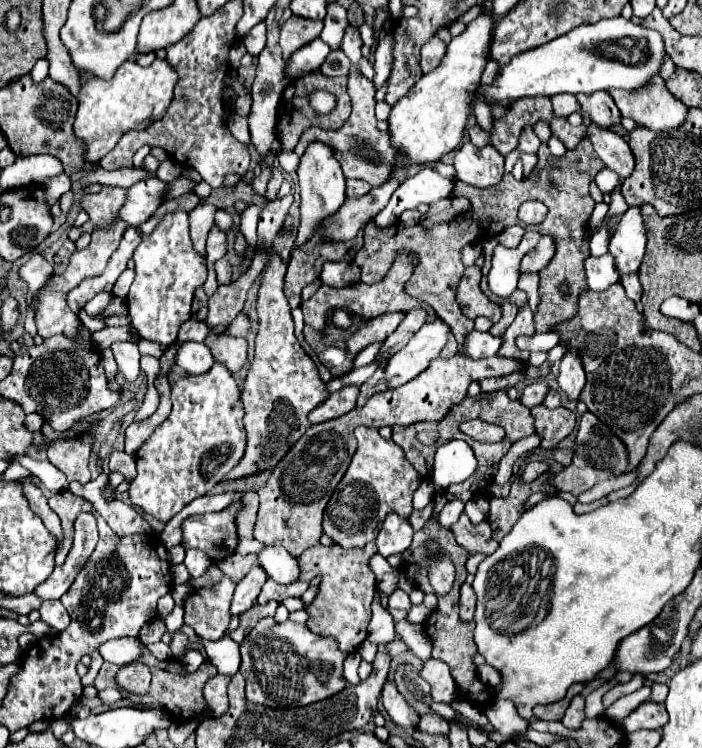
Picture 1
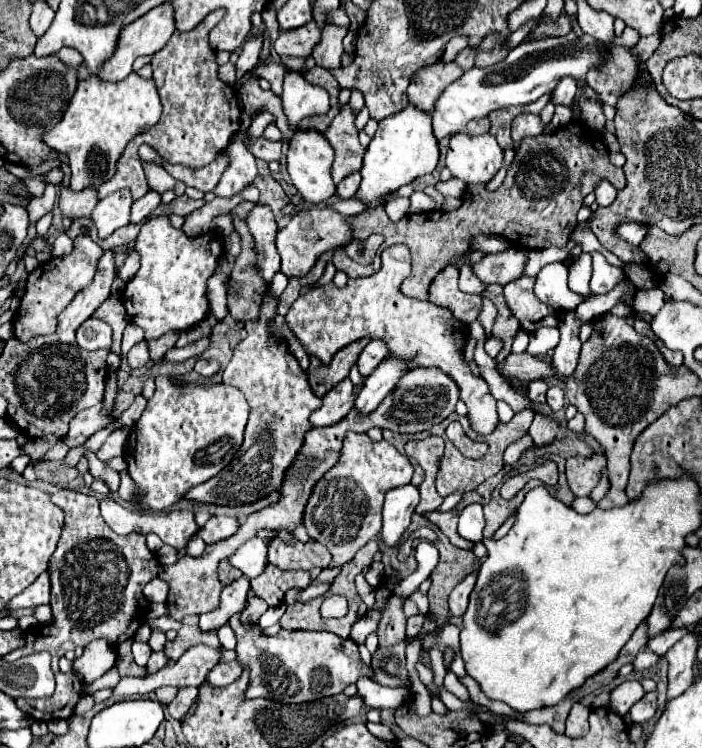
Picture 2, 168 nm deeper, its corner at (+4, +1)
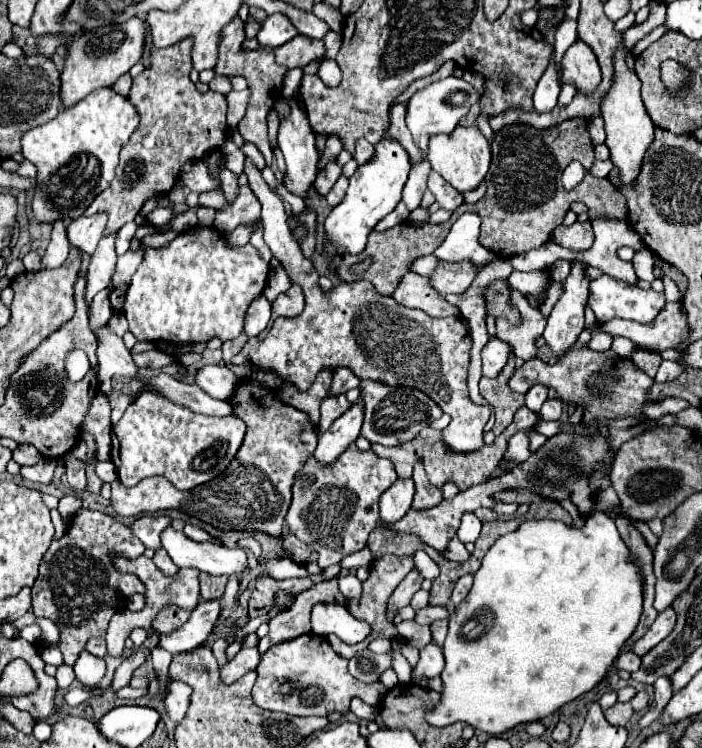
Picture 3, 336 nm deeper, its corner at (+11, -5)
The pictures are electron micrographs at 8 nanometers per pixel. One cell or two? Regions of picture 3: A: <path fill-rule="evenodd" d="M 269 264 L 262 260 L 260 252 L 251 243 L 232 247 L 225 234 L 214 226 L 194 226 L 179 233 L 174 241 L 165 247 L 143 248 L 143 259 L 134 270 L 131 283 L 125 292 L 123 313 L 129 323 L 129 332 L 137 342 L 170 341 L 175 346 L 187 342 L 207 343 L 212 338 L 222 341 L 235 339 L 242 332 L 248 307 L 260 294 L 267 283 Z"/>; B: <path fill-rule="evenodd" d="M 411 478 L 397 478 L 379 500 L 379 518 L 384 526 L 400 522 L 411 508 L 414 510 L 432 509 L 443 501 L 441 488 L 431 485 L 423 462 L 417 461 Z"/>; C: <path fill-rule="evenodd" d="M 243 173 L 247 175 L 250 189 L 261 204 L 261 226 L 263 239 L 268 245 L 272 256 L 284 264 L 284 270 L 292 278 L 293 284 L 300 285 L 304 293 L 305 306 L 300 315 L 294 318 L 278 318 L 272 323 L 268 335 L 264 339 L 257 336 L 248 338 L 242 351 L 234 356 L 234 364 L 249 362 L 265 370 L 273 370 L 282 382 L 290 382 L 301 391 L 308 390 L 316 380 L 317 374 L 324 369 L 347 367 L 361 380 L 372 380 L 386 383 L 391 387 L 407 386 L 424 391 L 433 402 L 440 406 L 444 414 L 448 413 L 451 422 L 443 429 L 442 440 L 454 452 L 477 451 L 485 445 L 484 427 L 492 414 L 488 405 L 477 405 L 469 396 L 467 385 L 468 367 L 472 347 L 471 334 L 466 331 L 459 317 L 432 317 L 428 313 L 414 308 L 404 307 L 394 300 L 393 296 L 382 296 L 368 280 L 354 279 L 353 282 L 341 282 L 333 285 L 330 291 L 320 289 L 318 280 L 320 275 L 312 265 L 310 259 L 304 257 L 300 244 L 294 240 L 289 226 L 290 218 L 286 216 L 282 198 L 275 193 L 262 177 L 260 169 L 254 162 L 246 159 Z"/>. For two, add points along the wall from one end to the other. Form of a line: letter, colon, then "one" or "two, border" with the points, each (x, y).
A: one
B: two, border (411, 478), (414, 484), (412, 507)
C: one

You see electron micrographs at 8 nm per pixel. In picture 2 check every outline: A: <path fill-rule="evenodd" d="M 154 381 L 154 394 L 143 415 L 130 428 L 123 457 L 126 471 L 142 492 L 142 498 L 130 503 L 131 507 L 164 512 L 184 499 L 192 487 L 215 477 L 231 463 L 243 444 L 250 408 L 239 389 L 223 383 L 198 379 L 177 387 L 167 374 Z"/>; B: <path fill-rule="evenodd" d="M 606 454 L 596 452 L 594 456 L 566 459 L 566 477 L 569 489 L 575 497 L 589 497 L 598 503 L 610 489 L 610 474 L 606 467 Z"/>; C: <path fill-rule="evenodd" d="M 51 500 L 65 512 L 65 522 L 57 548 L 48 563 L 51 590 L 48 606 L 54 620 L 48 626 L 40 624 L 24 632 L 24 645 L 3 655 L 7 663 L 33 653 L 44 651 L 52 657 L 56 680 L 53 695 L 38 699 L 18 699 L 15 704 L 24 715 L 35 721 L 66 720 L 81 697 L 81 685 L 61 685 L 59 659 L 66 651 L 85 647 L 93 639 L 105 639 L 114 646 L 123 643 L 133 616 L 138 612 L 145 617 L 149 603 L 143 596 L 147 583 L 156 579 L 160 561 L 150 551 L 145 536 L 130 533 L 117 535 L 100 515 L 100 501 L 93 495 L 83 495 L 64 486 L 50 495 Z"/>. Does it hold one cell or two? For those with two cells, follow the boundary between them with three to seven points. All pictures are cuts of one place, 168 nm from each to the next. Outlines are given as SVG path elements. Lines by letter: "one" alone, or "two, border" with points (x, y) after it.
A: one
B: two, border (605, 466), (600, 472), (598, 481), (586, 496)
C: one

